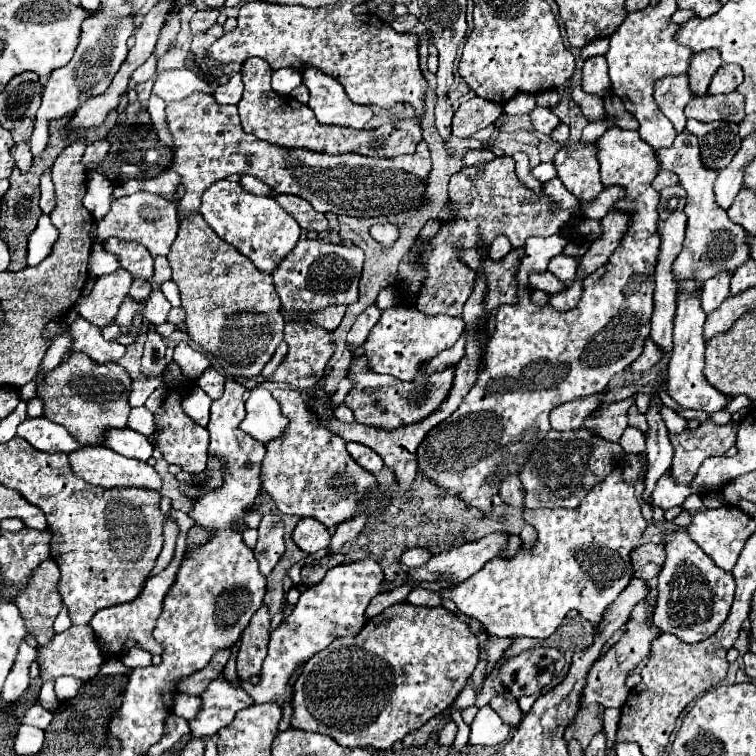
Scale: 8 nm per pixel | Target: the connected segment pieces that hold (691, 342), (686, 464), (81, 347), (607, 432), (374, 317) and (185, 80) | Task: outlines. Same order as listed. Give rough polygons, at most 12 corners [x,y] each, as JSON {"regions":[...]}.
{"regions":[[[699,295],[677,299],[667,395],[711,415],[729,397],[703,375]],[[739,423],[671,435],[673,471],[681,483],[695,477],[707,457],[735,445]],[[83,317],[69,325],[71,351],[95,363],[115,363],[125,345],[105,341],[101,329]],[[633,397],[601,405],[585,429],[607,441],[619,441],[627,427]],[[367,307],[347,333],[347,347],[361,347],[381,311]],[[189,69],[157,71],[153,95],[167,105],[195,91],[211,93]]]}

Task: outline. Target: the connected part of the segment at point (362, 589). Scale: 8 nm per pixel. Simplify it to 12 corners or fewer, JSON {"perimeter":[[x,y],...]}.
{"perimeter":[[375,559],[329,569],[272,632],[255,703],[291,703],[291,675],[365,627]]}

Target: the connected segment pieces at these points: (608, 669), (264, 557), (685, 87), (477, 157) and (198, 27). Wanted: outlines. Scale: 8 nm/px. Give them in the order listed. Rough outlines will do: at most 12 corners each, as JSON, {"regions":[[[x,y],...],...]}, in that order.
{"regions":[[[635,607],[625,635],[589,669],[579,709],[623,707],[627,673],[659,635]],[[263,515],[255,559],[269,577],[285,553],[283,523]],[[687,75],[655,83],[655,101],[675,131],[685,129],[691,101]],[[488,148],[468,150],[463,158],[466,167],[489,162],[496,155]],[[217,9],[197,11],[191,19],[195,35],[205,33],[217,23]]]}

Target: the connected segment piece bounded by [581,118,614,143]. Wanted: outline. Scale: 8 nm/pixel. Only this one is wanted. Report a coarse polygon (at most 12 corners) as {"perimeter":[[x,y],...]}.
{"perimeter":[[613,118],[589,123],[583,129],[581,141],[595,143],[603,131],[614,126]]}

